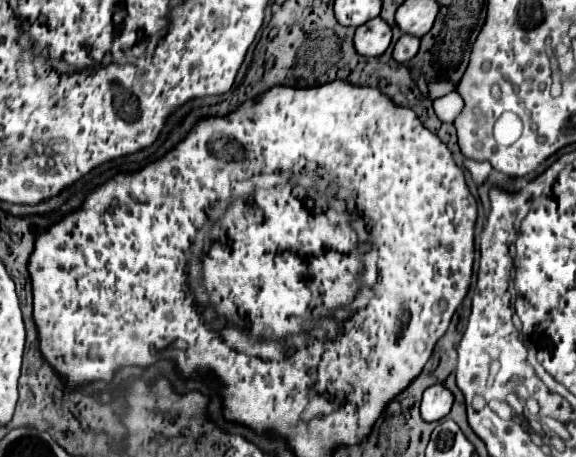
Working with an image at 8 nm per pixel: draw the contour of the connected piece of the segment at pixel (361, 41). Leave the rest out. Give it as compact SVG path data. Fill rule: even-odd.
M378 16L356 28L354 46L362 56L382 56L392 42L390 26Z

